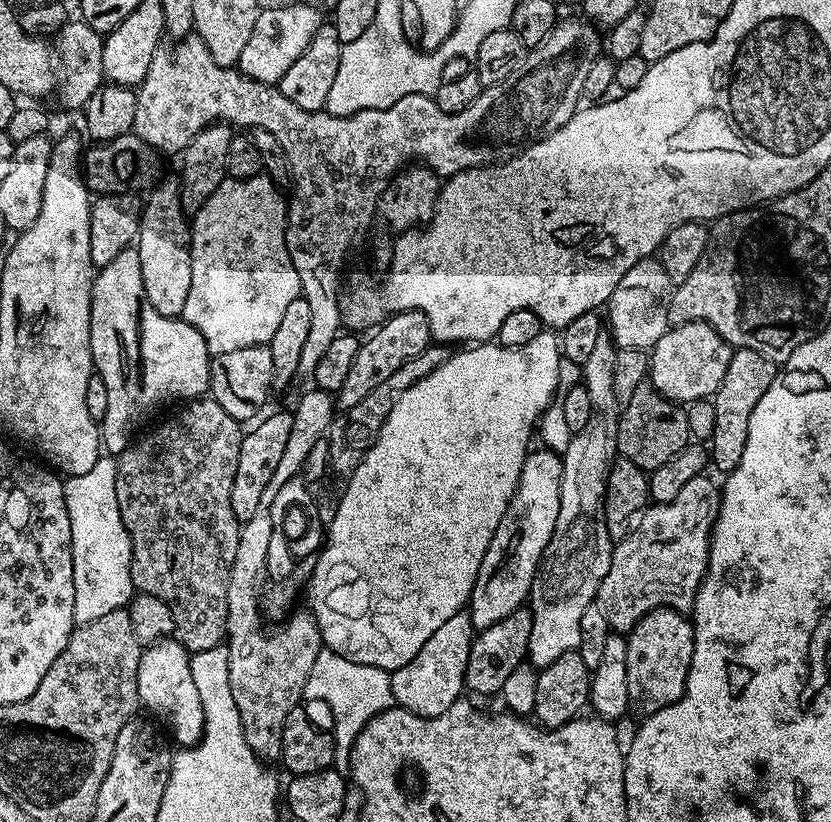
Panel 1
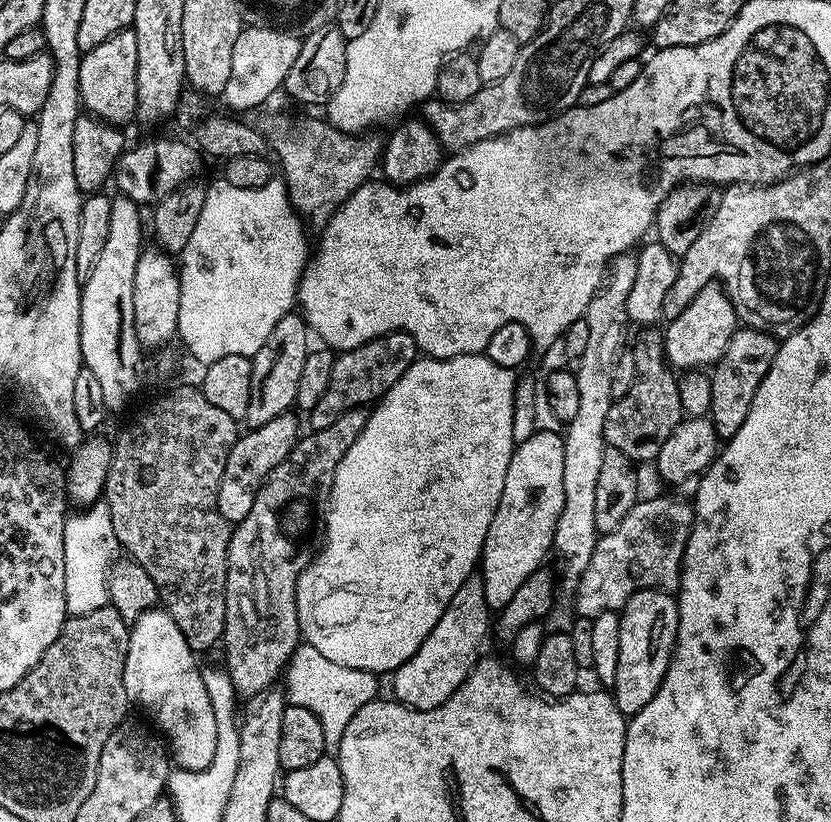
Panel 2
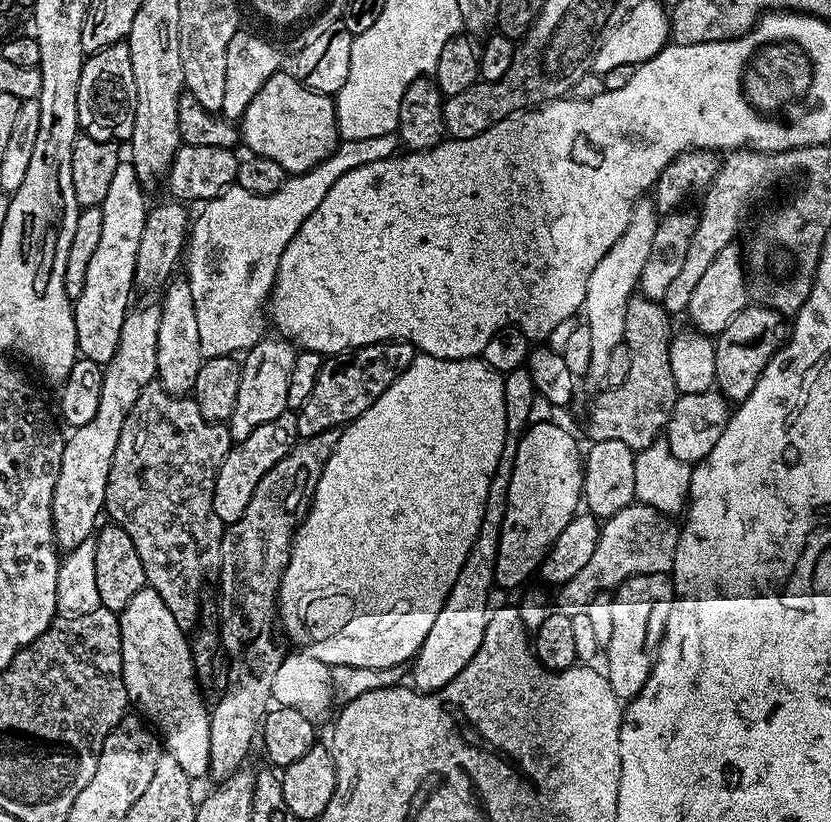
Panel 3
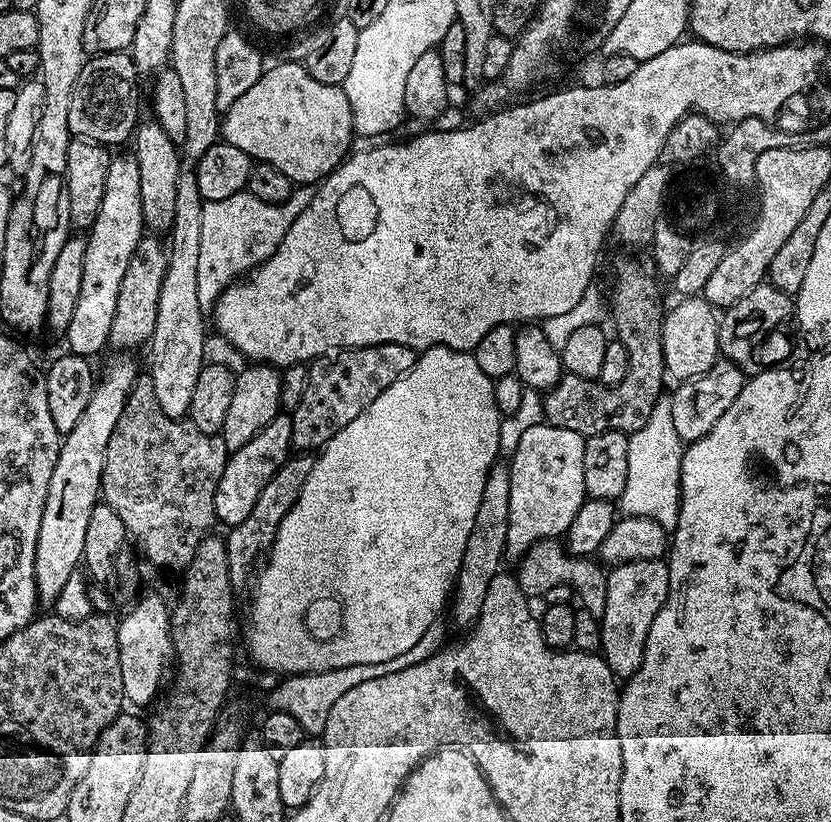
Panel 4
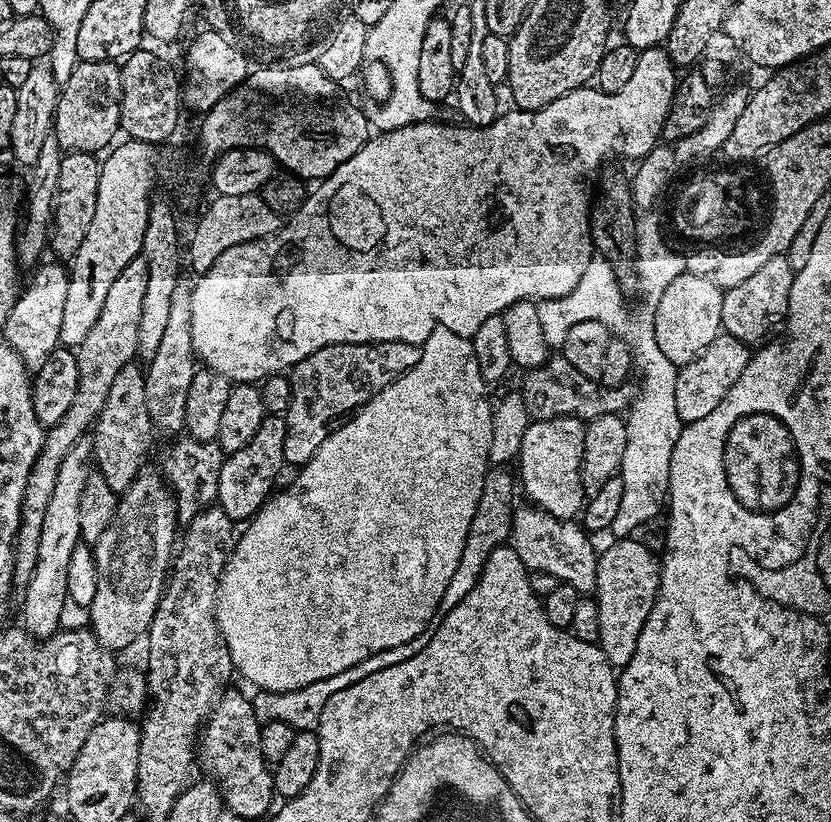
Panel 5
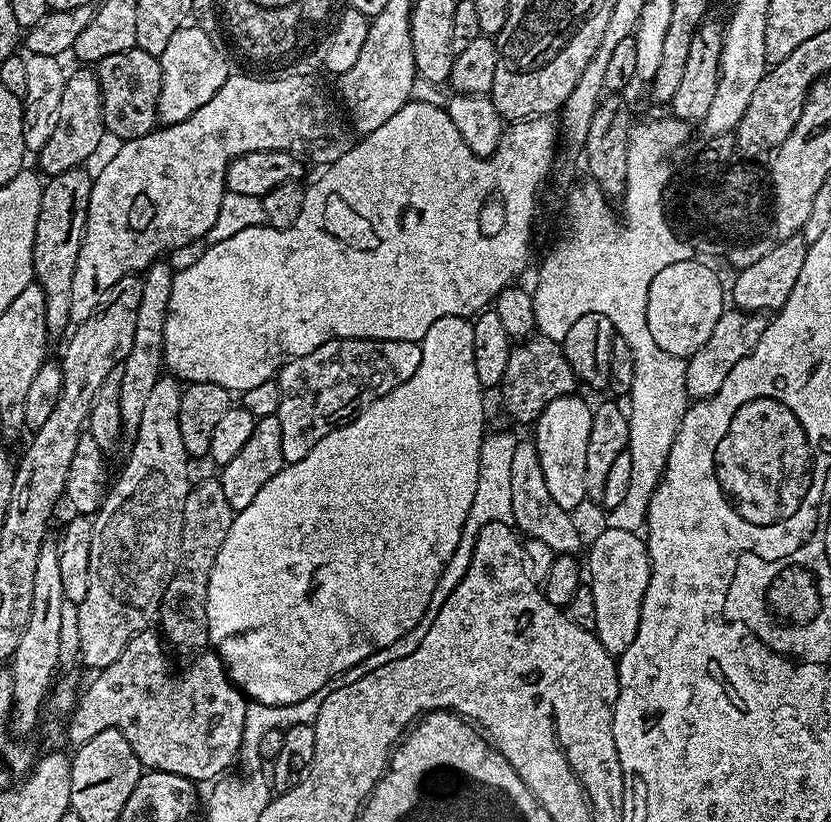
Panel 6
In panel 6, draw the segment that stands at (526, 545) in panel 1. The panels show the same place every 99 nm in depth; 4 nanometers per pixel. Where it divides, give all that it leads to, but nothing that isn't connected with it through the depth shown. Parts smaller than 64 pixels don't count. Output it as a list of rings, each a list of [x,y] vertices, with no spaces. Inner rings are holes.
[[[580,394],[559,396],[554,398],[554,402],[550,402],[550,406],[546,406],[546,410],[534,421],[534,439],[542,474],[546,474],[546,490],[554,494],[554,502],[558,502],[558,506],[569,510],[576,510],[576,507],[586,500],[586,442],[590,442],[592,410],[593,405],[587,404]]]

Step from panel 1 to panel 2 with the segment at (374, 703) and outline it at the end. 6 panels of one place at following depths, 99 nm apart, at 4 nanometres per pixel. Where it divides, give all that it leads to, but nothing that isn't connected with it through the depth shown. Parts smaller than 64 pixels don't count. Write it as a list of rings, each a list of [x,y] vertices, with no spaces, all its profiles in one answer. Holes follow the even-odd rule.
[[[306,642],[296,649],[286,666],[288,674],[288,688],[286,700],[288,704],[297,704],[310,710],[322,722],[322,734],[326,734],[326,749],[335,754],[340,748],[342,734],[346,734],[346,726],[350,726],[350,718],[362,710],[370,701],[377,699],[377,677],[370,672],[363,672],[350,666],[338,666],[338,662],[330,662],[314,650]]]

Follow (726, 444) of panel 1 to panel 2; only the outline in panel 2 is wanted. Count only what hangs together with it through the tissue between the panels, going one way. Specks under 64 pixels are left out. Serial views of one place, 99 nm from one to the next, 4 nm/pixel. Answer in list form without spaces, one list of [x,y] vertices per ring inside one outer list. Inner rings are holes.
[[[740,326],[730,338],[724,357],[711,369],[712,411],[710,419],[721,441],[731,440],[734,434],[738,434],[742,422],[746,422],[746,414],[750,414],[754,394],[758,394],[758,386],[762,386],[762,378],[766,378],[774,362],[777,347],[777,337],[772,333],[761,332],[759,328]]]

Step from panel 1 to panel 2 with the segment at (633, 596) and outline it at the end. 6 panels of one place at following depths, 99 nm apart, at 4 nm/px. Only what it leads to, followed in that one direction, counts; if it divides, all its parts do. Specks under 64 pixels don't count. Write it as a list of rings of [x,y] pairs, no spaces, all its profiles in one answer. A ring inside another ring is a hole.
[[[668,496],[644,499],[637,499],[618,530],[603,533],[597,539],[590,566],[574,584],[577,617],[593,618],[604,611],[619,613],[628,599],[644,588],[679,589],[686,542],[692,533],[693,505]]]

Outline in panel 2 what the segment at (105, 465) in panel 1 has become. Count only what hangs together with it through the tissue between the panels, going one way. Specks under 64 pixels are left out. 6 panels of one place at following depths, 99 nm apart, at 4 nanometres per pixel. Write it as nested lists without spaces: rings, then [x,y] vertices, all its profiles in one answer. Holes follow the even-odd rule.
[[[103,502],[87,505],[80,513],[69,515],[64,522],[64,557],[66,558],[66,610],[69,616],[90,614],[99,608],[109,607],[108,571],[118,556],[118,545],[114,534],[114,522],[110,522],[110,510]]]

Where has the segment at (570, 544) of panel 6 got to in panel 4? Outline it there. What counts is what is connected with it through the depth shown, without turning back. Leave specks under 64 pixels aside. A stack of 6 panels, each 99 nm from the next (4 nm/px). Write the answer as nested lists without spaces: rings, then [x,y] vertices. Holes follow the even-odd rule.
[[[559,539],[539,540],[532,544],[517,563],[515,571],[517,584],[525,596],[535,600],[543,598],[550,588],[566,585],[582,600],[581,609],[596,617],[603,616],[606,606],[606,582],[608,581],[605,569],[591,557],[573,557],[567,547]]]

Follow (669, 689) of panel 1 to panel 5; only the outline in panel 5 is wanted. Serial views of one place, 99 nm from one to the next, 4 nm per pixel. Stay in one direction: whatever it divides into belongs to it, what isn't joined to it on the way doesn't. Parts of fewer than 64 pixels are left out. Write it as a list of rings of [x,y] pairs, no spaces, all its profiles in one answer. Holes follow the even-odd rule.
[[[616,538],[608,549],[601,551],[597,558],[597,584],[594,599],[598,606],[600,625],[600,649],[619,670],[625,668],[634,658],[638,646],[638,637],[642,635],[642,626],[654,610],[656,595],[660,589],[661,561],[643,544],[640,538]]]

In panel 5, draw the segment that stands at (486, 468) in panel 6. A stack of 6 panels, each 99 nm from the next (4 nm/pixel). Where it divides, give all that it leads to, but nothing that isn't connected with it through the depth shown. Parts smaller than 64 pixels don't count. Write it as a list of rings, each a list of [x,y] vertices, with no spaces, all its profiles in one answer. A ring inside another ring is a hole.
[[[504,466],[489,467],[484,475],[482,482],[482,498],[478,498],[478,510],[470,522],[470,530],[466,538],[466,546],[462,546],[462,558],[458,558],[458,570],[454,570],[454,575],[450,578],[450,586],[446,586],[446,594],[442,594],[440,603],[440,612],[449,612],[478,582],[482,570],[486,566],[486,558],[495,548],[501,547],[512,535],[512,513],[514,503],[512,504],[512,495],[518,492],[518,484],[508,473],[509,469]]]

